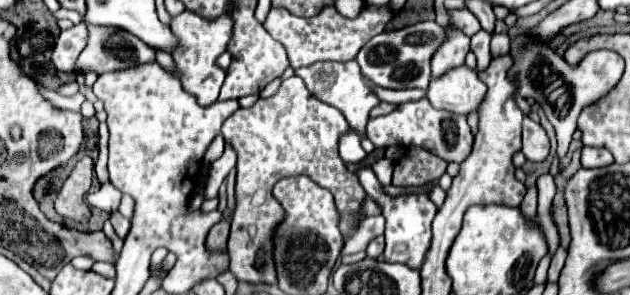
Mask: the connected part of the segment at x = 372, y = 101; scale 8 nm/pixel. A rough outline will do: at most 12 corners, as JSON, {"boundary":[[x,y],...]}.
{"boundary":[[356,61],[296,69],[320,101],[366,135],[380,103]]}

